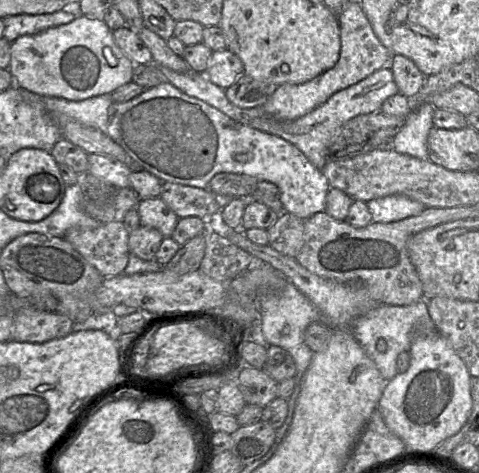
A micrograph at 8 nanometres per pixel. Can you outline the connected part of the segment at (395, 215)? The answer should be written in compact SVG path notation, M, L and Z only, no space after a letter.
M390 195L367 202L372 222L397 222L420 214L426 207L404 195Z

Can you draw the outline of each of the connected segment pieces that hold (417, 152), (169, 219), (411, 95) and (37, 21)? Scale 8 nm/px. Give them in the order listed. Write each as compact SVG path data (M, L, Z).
M421 102L407 115L405 125L391 141L391 148L399 153L421 160L428 159L427 139L434 128L434 107Z
M160 197L141 199L136 209L142 226L157 229L164 237L172 236L179 218Z
M393 55L389 65L399 93L412 101L416 99L424 86L426 76L411 59L403 55Z
M76 6L47 14L18 14L3 18L4 37L12 43L24 35L34 35L67 24L77 17Z

